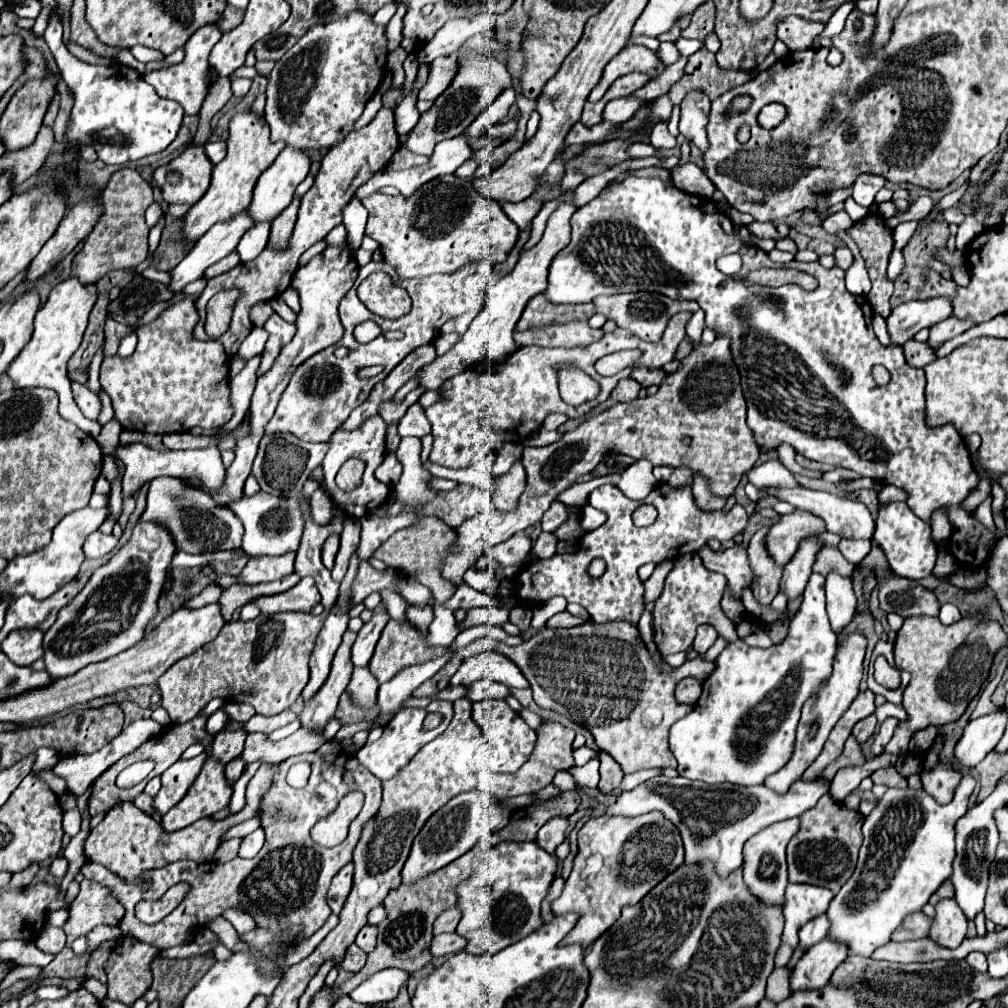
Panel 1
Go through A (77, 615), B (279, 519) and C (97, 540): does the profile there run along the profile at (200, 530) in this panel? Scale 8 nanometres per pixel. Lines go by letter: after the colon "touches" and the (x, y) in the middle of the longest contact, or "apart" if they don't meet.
A: touches (165, 527)
B: touches (242, 524)
C: apart

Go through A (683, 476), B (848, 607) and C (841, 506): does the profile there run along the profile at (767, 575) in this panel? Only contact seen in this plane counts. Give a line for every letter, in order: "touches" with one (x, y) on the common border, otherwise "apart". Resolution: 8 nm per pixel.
A: apart
B: apart
C: apart

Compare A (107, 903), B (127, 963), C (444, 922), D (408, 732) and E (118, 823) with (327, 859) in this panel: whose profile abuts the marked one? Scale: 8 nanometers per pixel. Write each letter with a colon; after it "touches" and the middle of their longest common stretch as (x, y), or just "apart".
A: touches (112, 894)
B: touches (142, 941)
C: apart
D: touches (367, 769)
E: touches (113, 871)

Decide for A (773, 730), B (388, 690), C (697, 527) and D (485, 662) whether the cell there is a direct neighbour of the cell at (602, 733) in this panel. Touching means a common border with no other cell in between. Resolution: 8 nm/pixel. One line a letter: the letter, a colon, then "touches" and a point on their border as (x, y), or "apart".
A: touches (668, 735)
B: touches (433, 674)
C: touches (614, 621)
D: touches (497, 653)

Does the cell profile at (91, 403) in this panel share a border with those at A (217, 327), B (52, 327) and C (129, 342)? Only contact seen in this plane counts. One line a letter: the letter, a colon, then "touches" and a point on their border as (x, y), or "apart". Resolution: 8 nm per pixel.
A: apart
B: touches (78, 407)
C: apart

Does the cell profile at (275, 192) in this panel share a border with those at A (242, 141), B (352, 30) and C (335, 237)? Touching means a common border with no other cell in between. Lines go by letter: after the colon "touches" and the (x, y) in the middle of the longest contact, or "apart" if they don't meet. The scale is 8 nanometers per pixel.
A: touches (261, 175)
B: touches (296, 146)
C: apart

